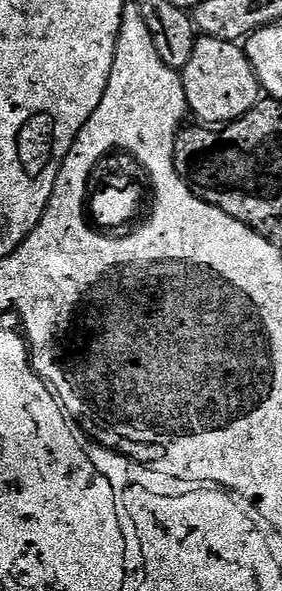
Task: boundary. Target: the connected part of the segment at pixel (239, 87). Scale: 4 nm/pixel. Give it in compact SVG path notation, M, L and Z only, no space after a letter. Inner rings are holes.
M198 37L180 76L192 117L194 114L194 119L205 124L224 124L243 117L263 94L244 49L223 39Z

